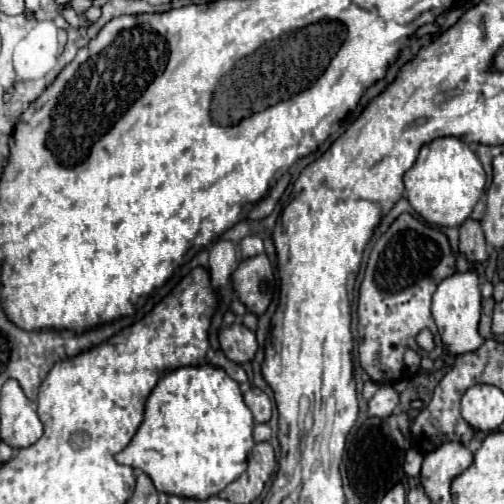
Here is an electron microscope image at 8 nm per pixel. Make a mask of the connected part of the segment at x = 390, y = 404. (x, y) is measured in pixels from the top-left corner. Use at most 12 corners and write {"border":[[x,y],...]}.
{"border":[[381,386],[369,400],[369,414],[387,418],[399,406],[399,394]]}

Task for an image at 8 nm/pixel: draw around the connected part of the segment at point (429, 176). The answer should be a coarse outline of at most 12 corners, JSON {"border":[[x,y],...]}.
{"border":[[459,138],[425,144],[403,176],[407,200],[437,227],[459,227],[485,170]]}

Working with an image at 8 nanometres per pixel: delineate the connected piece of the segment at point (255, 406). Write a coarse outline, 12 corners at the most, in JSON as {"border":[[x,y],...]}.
{"border":[[255,386],[243,396],[255,422],[269,422],[273,403]]}

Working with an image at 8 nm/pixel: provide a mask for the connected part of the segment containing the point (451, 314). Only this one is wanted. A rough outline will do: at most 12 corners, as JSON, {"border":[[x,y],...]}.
{"border":[[473,268],[441,280],[433,318],[451,354],[483,344]]}

